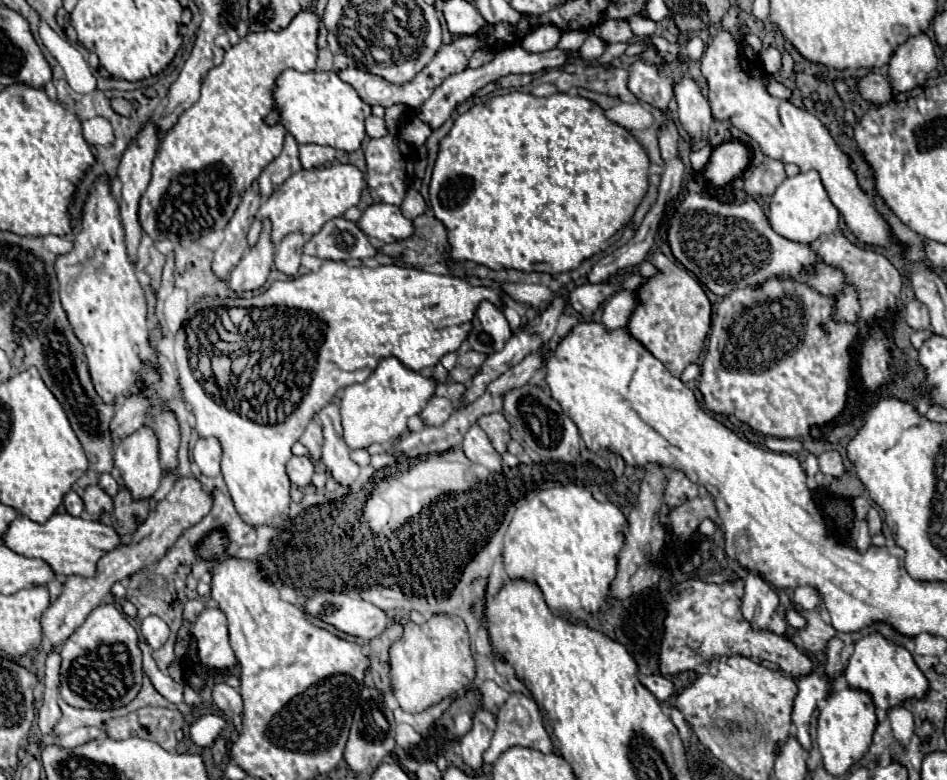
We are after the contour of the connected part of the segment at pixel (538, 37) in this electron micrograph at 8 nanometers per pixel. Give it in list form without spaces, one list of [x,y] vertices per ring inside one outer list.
[[[542,25],[542,27],[532,29],[522,39],[522,47],[528,49],[528,51],[534,51],[534,53],[548,51],[548,49],[554,49],[558,45],[560,35],[562,35],[562,31],[558,27],[554,27],[554,25]]]

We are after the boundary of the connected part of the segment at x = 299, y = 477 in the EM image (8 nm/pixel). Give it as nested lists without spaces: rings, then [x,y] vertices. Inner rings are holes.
[[[292,457],[286,465],[288,469],[288,477],[296,487],[306,487],[312,481],[312,473],[314,473],[314,465],[310,457]]]

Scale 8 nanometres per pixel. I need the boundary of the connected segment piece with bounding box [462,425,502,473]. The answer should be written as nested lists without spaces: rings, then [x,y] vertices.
[[[478,425],[470,427],[470,431],[464,437],[462,449],[464,449],[464,453],[466,453],[466,457],[470,461],[486,467],[488,471],[492,471],[492,473],[500,473],[502,471],[500,453],[492,447],[492,443],[488,441],[486,433]]]

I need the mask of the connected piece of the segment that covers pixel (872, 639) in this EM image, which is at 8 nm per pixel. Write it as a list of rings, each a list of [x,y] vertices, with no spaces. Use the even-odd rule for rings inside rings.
[[[870,633],[854,645],[854,653],[848,667],[844,669],[844,677],[852,689],[868,693],[874,701],[874,707],[882,711],[892,709],[894,705],[902,705],[908,699],[926,697],[926,689],[930,689],[924,673],[918,669],[912,655],[904,647],[886,641],[878,633]]]

